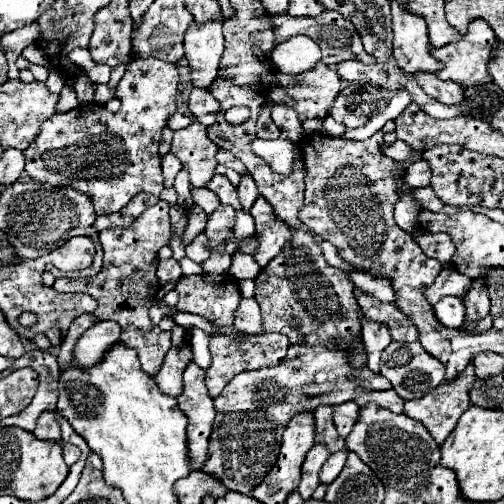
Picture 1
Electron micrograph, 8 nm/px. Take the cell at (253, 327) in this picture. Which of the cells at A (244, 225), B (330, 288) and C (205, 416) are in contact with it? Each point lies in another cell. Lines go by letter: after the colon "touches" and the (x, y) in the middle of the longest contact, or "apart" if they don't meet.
A: apart
B: touches (260, 313)
C: apart

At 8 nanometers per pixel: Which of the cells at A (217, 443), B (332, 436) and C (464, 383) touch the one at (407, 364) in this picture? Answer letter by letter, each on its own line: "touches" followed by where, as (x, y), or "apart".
A: touches (386, 378)
B: apart
C: touches (426, 393)

